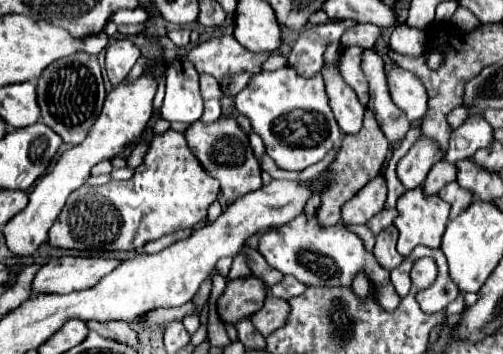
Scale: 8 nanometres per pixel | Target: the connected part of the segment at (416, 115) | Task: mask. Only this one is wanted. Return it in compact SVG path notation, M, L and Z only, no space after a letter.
M395 66L387 72L387 86L393 102L407 114L409 120L419 120L425 116L427 92L415 74Z

